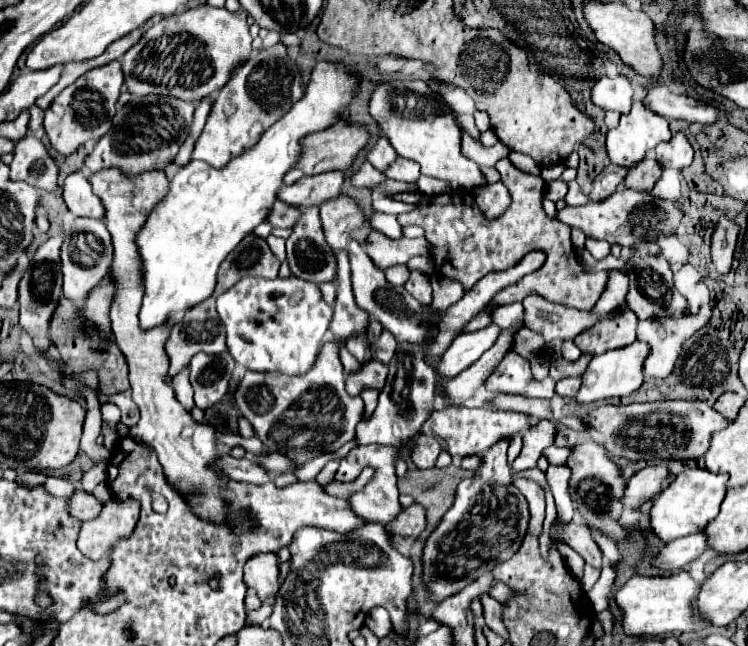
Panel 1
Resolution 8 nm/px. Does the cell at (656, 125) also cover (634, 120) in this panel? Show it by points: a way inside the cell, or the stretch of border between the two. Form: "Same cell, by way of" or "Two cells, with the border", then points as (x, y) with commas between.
Same cell, by way of (645, 127)

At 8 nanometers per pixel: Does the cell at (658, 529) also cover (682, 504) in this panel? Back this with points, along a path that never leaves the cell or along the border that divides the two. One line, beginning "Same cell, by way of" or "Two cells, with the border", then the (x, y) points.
Same cell, by way of (672, 518)

